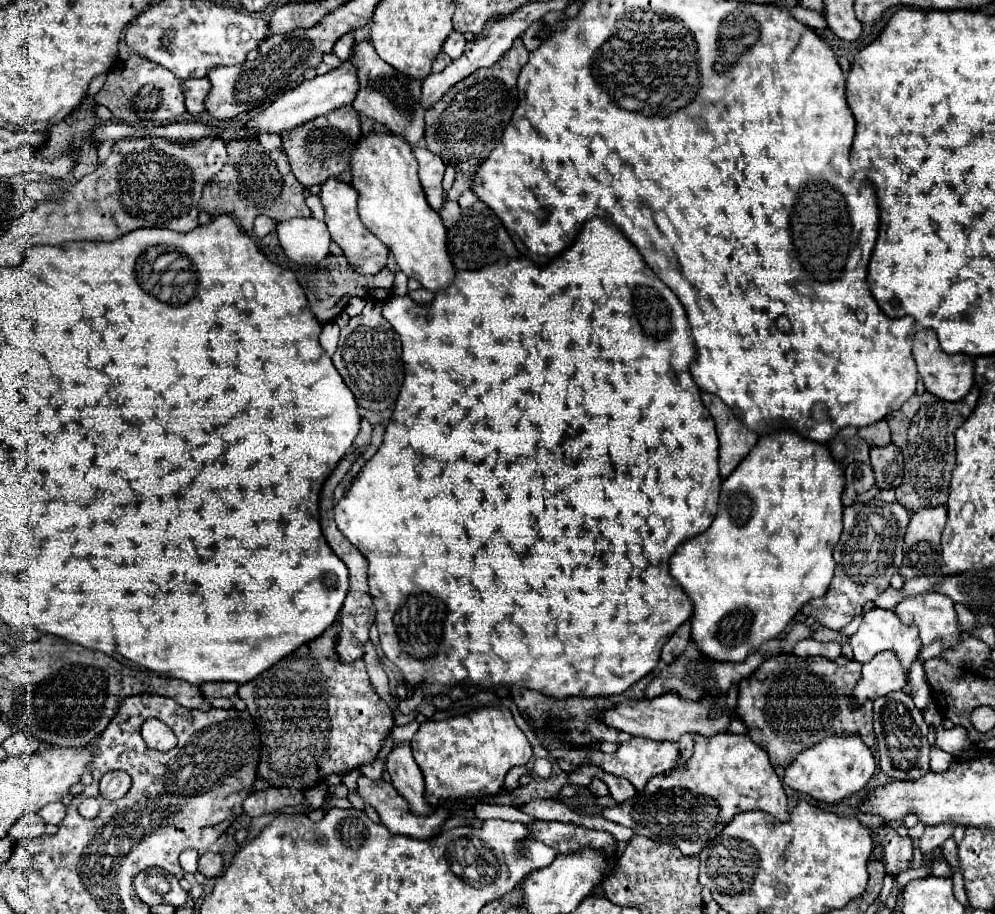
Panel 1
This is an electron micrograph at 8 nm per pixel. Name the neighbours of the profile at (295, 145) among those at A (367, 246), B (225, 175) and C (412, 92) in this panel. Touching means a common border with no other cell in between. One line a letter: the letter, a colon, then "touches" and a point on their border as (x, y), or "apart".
A: touches (337, 180)
B: touches (291, 170)
C: touches (355, 109)

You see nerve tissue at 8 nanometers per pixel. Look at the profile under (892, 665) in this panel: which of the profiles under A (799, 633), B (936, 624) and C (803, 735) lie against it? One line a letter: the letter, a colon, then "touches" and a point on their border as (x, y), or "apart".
A: apart
B: apart
C: touches (855, 684)

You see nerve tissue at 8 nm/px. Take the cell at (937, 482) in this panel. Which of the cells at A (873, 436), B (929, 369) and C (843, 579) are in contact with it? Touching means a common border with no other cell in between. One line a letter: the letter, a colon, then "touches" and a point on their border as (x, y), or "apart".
A: touches (888, 429)
B: touches (943, 399)
C: touches (904, 506)

